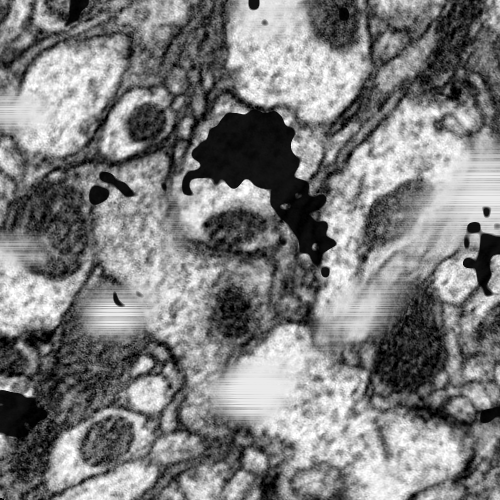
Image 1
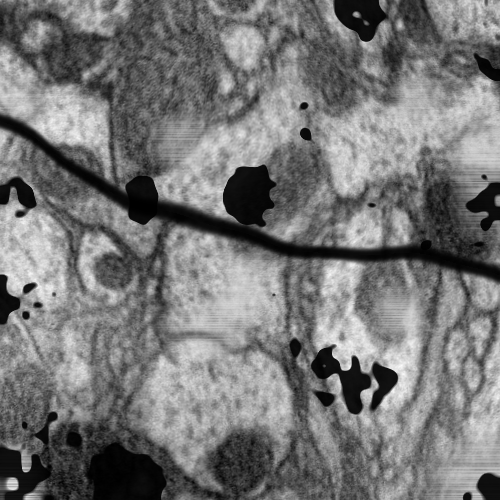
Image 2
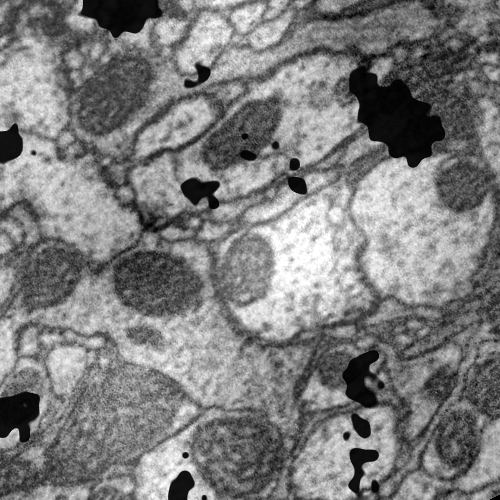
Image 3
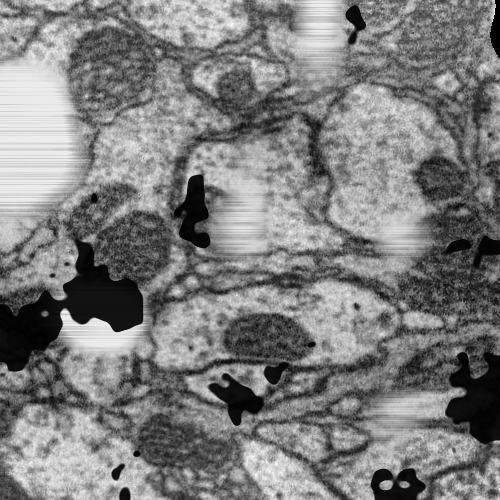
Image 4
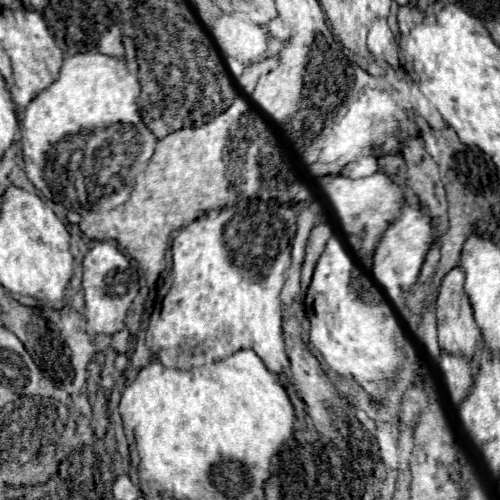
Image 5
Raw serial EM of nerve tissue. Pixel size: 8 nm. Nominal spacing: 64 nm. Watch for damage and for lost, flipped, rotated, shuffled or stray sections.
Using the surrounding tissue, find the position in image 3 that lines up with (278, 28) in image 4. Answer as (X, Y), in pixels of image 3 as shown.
(404, 399)

